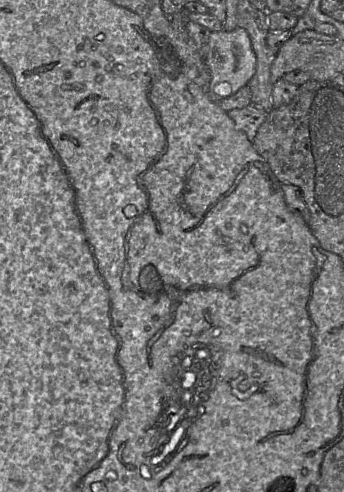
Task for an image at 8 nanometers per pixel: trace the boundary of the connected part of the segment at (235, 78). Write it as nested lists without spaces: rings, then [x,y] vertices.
[[[239,27],[229,32],[211,32],[208,43],[202,49],[202,59],[211,75],[207,96],[212,103],[219,104],[223,98],[232,95],[247,85],[256,71],[256,57],[250,38],[246,30]]]

